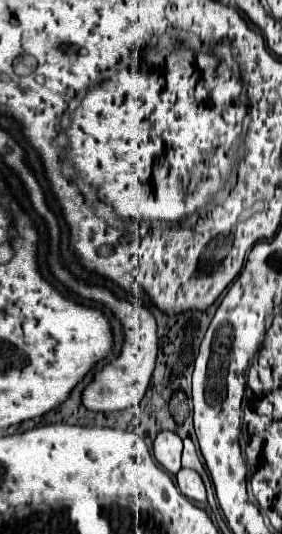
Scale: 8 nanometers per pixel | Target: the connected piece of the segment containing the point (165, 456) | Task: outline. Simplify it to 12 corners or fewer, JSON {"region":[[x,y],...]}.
{"region":[[161,431],[153,443],[155,459],[169,471],[181,469],[181,439]]}

